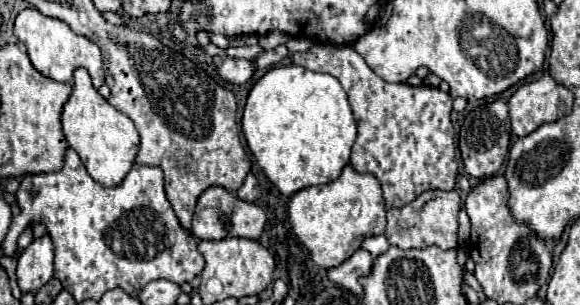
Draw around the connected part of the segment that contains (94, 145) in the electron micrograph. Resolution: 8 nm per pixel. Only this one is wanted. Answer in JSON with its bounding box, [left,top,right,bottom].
[63,68,139,186]

